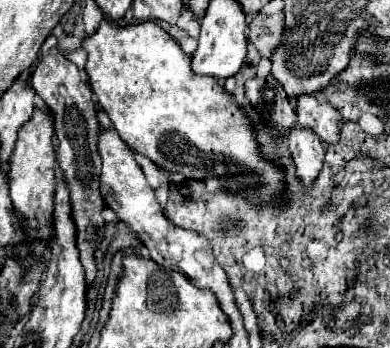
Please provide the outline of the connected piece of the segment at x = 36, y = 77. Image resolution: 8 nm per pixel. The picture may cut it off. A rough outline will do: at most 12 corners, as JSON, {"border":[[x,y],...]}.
{"border":[[58,48],[34,66],[54,116],[86,282],[104,232],[96,102]]}

